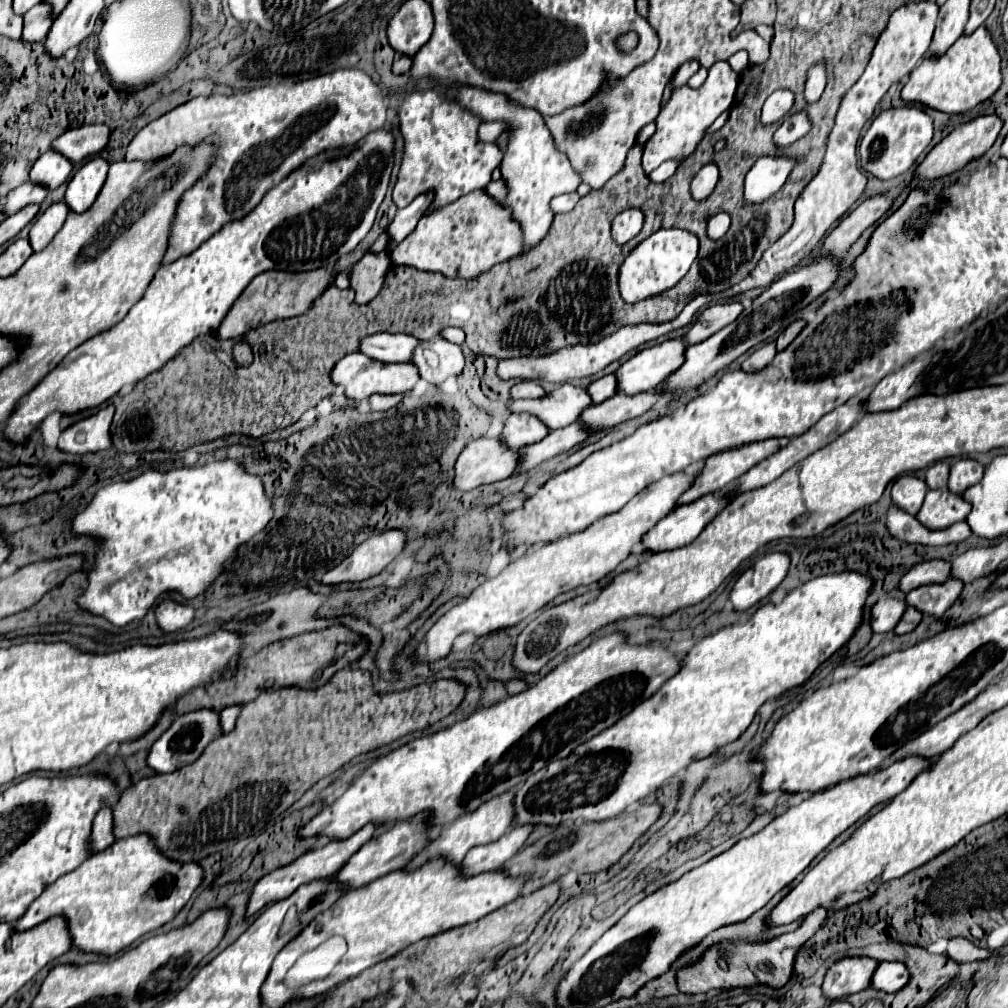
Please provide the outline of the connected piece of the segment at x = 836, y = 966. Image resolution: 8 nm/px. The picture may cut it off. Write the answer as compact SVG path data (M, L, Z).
M842 957L834 961L826 971L822 993L830 991L828 999L840 999L866 989L876 965L878 961L870 957Z

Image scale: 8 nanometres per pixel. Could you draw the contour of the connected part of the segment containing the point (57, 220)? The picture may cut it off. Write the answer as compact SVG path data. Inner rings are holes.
M60 201L60 203L50 205L50 207L36 219L36 223L34 223L32 229L30 229L30 245L32 245L34 251L44 249L44 247L52 241L52 237L60 231L62 223L66 221L68 211L70 211L68 205L66 205L64 201Z

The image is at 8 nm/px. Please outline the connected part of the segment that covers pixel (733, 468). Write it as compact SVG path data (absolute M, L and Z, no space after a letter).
M772 437L758 441L754 445L740 445L736 449L726 449L724 453L716 453L708 457L702 473L694 481L694 485L680 497L678 505L692 503L700 499L706 493L716 493L726 489L736 477L742 477L752 465L758 465L764 461L764 457L770 457L784 445L788 445L788 437Z

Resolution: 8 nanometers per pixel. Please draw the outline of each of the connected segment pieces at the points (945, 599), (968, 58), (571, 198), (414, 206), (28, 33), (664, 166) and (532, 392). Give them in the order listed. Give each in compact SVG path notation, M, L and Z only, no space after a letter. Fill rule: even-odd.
M950 577L944 583L930 583L914 589L912 593L906 595L906 603L916 607L922 613L928 613L940 619L960 597L962 589L964 589L964 583L960 579Z
M980 25L974 33L958 37L956 43L940 59L932 59L932 55L926 53L922 63L910 73L910 79L902 89L902 99L908 103L922 103L946 113L964 113L992 97L1000 83L1002 75L998 49L992 43L990 31Z
M572 191L572 193L566 193L566 195L558 195L550 201L550 209L554 213L562 213L562 211L572 211L576 201L580 199L580 193L578 191Z
M422 193L408 207L398 211L398 215L394 217L394 221L388 227L392 245L400 243L406 235L410 235L414 231L418 221L424 217L424 209L428 209L428 205L432 205L432 193Z
M40 3L36 7L32 7L26 15L24 15L24 31L22 31L22 39L28 43L38 43L46 39L46 33L50 31L52 25L52 13L50 7Z
M666 161L662 163L657 169L650 173L649 177L652 181L656 183L662 183L669 179L678 168L679 163L675 161Z
M518 381L510 389L512 399L536 399L544 395L544 389L534 381Z

